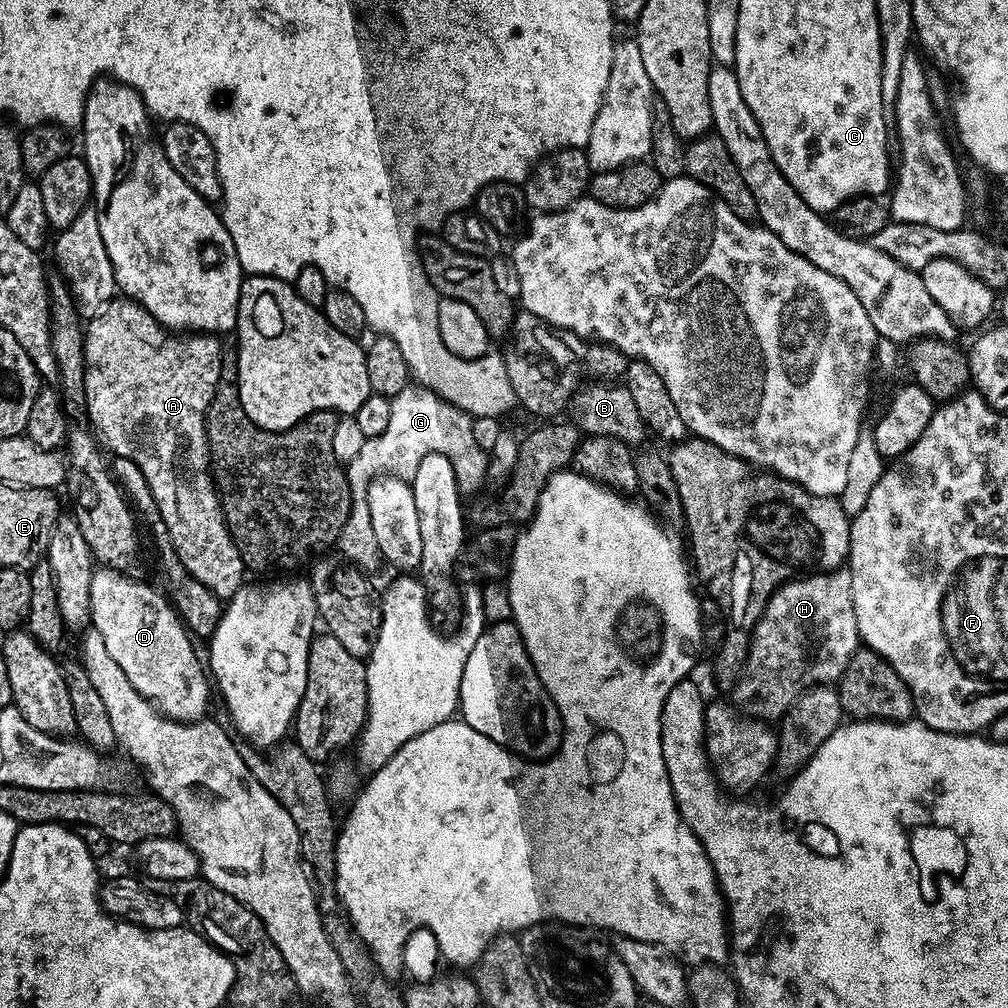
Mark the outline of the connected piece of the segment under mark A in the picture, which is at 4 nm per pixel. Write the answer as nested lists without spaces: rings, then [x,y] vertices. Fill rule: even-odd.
[[[112,299],[109,304],[104,305],[95,316],[87,321],[84,330],[83,403],[88,404],[88,416],[92,419],[93,424],[91,427],[93,429],[100,428],[99,435],[102,437],[103,447],[105,449],[108,447],[112,451],[113,457],[130,458],[130,462],[134,462],[134,466],[138,466],[138,470],[142,470],[142,474],[146,474],[146,482],[152,491],[151,503],[156,504],[157,510],[160,511],[160,520],[164,523],[165,530],[168,531],[166,533],[167,539],[174,546],[174,550],[178,550],[178,558],[182,562],[182,566],[186,566],[189,574],[198,578],[198,582],[202,582],[202,586],[206,586],[213,594],[221,598],[230,598],[245,583],[246,569],[236,549],[237,543],[233,540],[231,532],[228,531],[228,522],[224,518],[222,507],[222,497],[214,483],[214,477],[209,471],[208,435],[204,429],[204,413],[208,411],[210,402],[214,398],[214,390],[220,381],[220,369],[220,340],[215,335],[166,334],[164,325],[159,324],[137,300]]]

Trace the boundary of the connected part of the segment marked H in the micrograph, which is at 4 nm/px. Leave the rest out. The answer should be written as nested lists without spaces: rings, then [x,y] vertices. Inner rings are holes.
[[[841,566],[831,572],[816,570],[801,576],[804,576],[801,580],[793,578],[781,584],[766,602],[759,622],[750,630],[744,673],[730,692],[731,699],[742,706],[747,715],[765,722],[779,721],[788,707],[808,688],[828,686],[839,681],[850,658],[862,644],[854,614],[852,573],[847,567]]]

